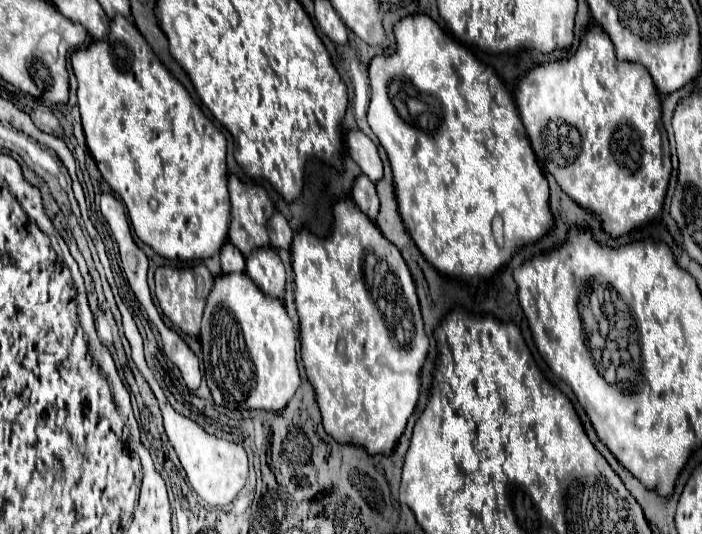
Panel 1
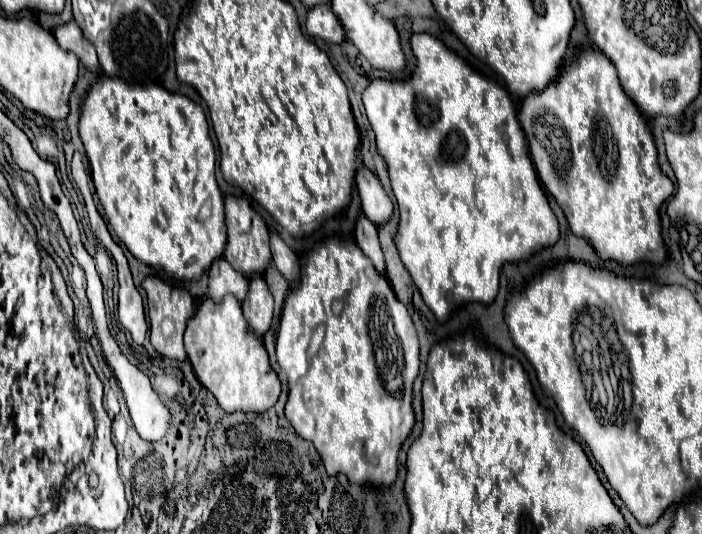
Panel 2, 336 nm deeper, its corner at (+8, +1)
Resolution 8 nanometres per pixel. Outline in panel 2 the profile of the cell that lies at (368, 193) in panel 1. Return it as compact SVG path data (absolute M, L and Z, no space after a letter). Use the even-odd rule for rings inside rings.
M364 213L356 219L354 239L356 239L358 247L364 251L364 255L372 259L374 267L380 273L384 273L384 255L382 255L382 249L380 249L378 237L376 237L376 225Z

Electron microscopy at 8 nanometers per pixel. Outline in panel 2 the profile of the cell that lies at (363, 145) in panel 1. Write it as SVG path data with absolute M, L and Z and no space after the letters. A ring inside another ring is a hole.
M360 167L356 173L356 187L362 199L362 211L364 215L374 223L380 225L384 221L390 219L394 205L388 197L388 193L384 191L380 179L368 169L368 167Z

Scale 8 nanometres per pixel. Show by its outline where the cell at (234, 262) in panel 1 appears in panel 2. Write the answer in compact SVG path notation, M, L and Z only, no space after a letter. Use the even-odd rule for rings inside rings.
M224 257L216 259L210 267L210 283L208 283L208 297L214 299L216 303L220 303L224 299L224 295L236 295L238 301L244 301L246 293L248 293L248 279L242 273L236 273L236 269L232 269L232 265L228 265L228 261L224 261Z

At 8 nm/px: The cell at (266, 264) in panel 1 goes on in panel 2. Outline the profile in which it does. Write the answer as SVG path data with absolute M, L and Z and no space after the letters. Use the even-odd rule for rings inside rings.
M256 275L250 279L250 291L248 297L242 301L244 317L248 325L262 337L272 321L272 307L274 307L274 297L264 281L262 275Z

